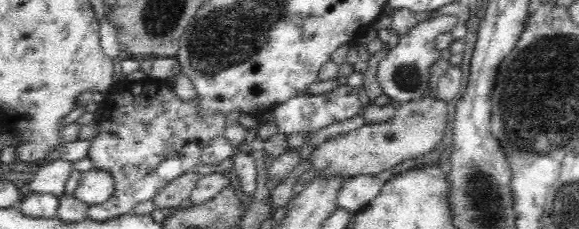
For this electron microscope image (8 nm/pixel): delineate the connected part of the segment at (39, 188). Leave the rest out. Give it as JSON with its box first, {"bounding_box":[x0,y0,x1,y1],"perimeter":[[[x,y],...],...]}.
{"bounding_box":[26,159,73,195],"perimeter":[[[57,159],[37,165],[34,179],[28,184],[26,191],[38,195],[64,195],[67,180],[72,174],[73,163]]]}

